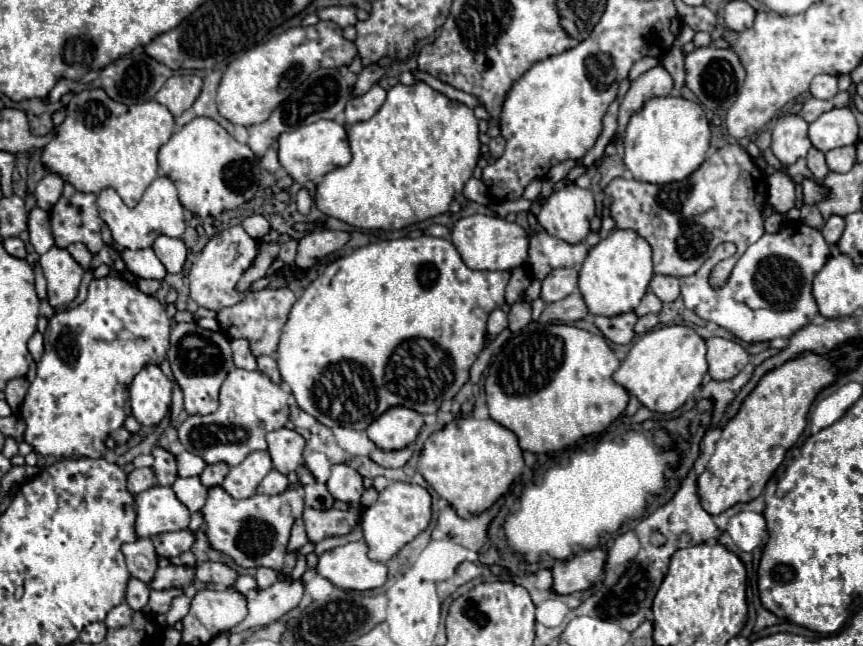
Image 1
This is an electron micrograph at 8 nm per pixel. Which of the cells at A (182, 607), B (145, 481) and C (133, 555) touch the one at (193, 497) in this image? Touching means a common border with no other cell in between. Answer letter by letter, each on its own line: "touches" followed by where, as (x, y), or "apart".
A: apart
B: apart
C: apart

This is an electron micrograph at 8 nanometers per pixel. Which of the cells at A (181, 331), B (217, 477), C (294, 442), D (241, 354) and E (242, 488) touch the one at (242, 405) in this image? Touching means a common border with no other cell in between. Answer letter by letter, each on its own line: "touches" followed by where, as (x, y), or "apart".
A: touches (219, 397)
B: touches (220, 461)
C: touches (268, 432)
D: touches (245, 369)
E: touches (248, 455)

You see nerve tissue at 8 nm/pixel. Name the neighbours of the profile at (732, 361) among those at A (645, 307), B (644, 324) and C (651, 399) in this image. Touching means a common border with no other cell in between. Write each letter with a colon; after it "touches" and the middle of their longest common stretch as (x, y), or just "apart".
A: apart
B: apart
C: touches (706, 358)

